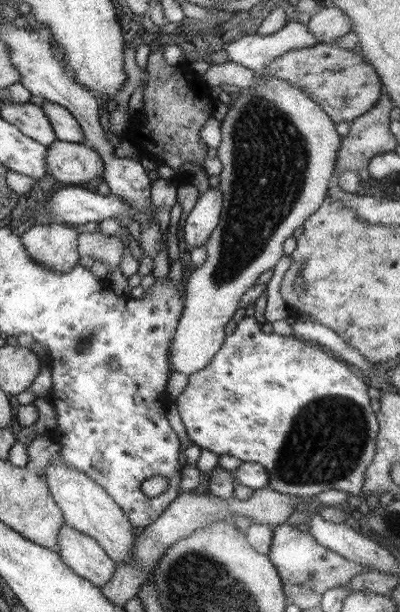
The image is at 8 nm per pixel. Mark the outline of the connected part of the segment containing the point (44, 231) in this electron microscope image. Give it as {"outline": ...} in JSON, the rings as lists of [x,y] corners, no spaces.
{"outline":[[[52,222],[34,224],[21,240],[30,257],[44,269],[56,273],[68,273],[79,263],[79,231],[74,226]]]}

